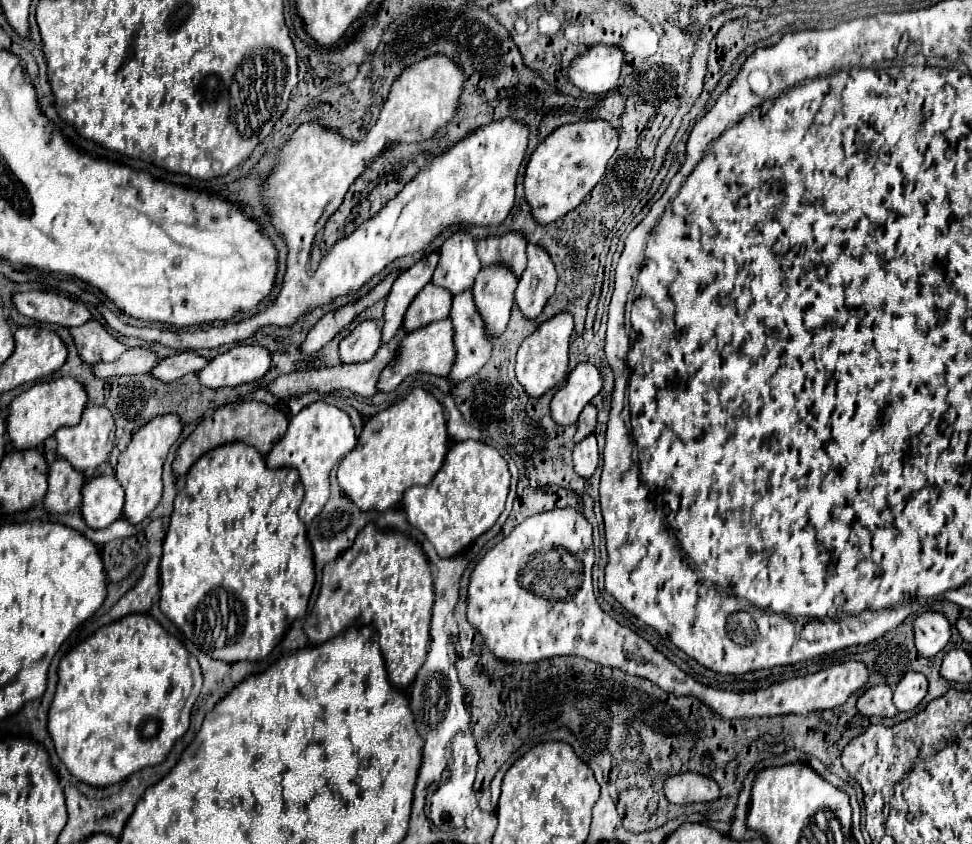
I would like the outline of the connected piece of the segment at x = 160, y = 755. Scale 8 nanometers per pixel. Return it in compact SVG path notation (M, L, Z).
M129 614L121 620L115 620L103 628L99 628L93 636L89 636L85 642L81 642L75 650L71 650L69 654L65 654L59 662L59 682L57 682L57 692L55 692L55 700L53 706L49 710L49 722L47 722L47 730L53 738L55 750L59 754L59 758L63 760L63 764L67 766L67 770L79 778L81 782L87 782L91 786L111 786L117 784L121 780L125 780L127 776L131 776L133 772L145 768L145 766L157 766L161 762L165 762L167 754L173 750L175 742L187 732L189 728L189 718L191 718L191 710L193 704L201 692L203 686L203 674L201 674L201 666L197 662L197 658L193 654L187 652L187 648L181 644L179 638L175 638L173 634L169 634L157 620L153 620L149 614Z

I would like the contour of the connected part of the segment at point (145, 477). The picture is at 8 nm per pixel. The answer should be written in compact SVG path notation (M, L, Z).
M177 414L157 416L157 418L153 418L153 422L147 422L141 430L137 430L137 434L133 434L129 446L121 452L121 456L117 460L117 468L115 468L115 478L119 480L119 484L125 490L123 516L129 522L141 522L159 504L161 494L163 494L163 480L161 480L163 462L167 458L169 448L181 436L181 430L183 430L183 424L177 418Z

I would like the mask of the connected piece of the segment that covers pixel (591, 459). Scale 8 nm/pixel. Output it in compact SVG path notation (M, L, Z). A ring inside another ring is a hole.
M595 434L587 436L585 440L581 440L575 450L573 450L573 464L575 470L581 478L591 478L597 464L599 464L599 450L597 450L597 440Z

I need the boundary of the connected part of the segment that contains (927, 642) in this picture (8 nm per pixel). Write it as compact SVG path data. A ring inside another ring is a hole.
M925 612L915 618L913 632L917 652L925 658L933 658L947 646L951 638L951 624L939 612Z

